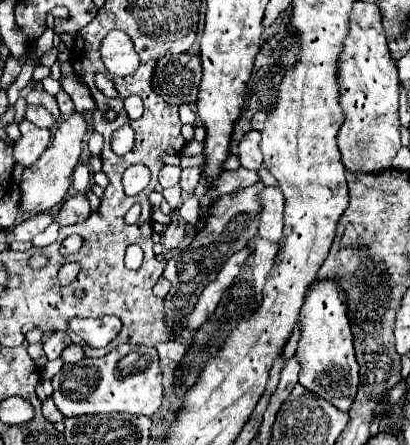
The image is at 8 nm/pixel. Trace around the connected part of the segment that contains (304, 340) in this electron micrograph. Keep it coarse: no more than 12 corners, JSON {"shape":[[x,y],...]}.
{"shape":[[345,293],[301,309],[299,383],[349,411],[359,383]]}

